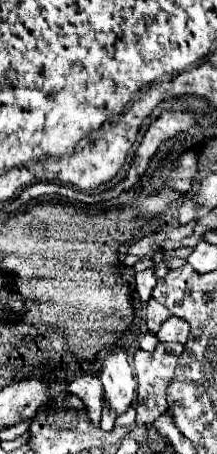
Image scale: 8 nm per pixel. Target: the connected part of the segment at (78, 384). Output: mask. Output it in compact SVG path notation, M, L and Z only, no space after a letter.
M81 373L81 375L77 375L69 383L69 391L83 399L87 411L91 411L93 423L99 425L99 417L101 417L101 391L103 391L99 377L97 375L89 375L89 373Z

